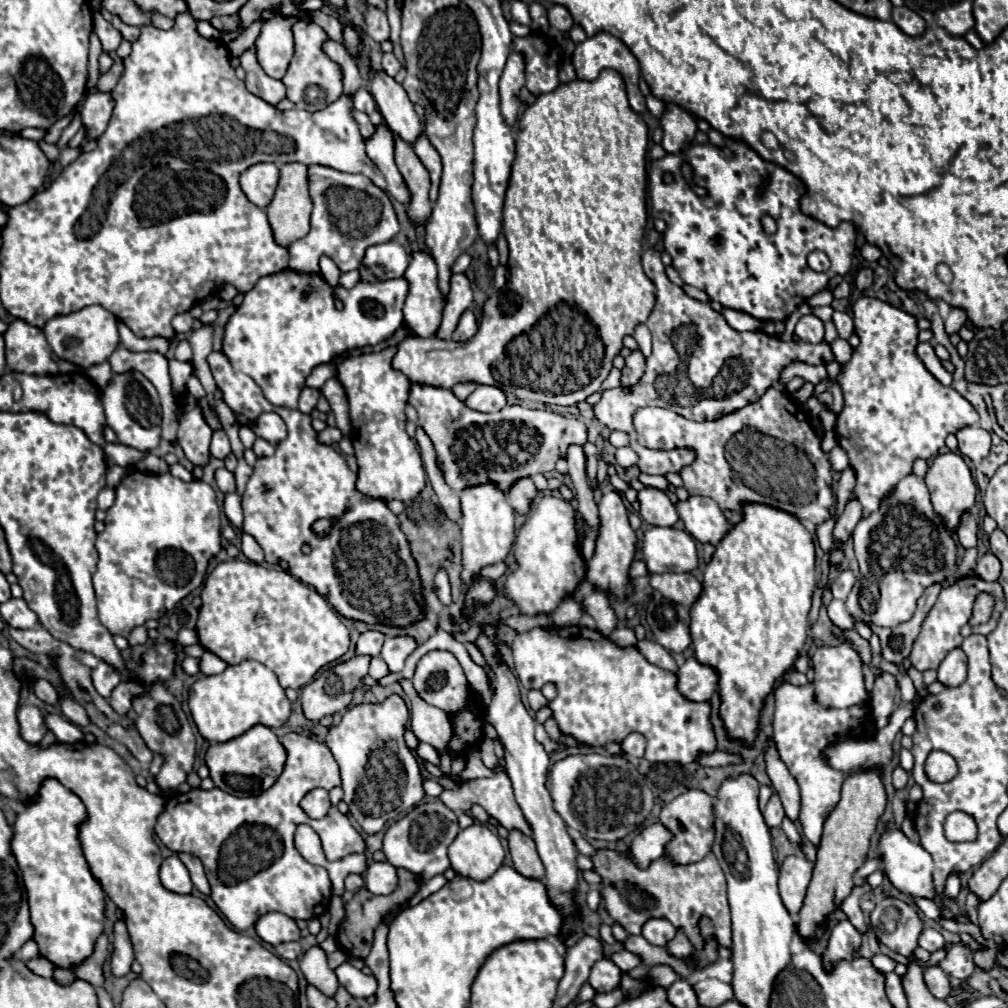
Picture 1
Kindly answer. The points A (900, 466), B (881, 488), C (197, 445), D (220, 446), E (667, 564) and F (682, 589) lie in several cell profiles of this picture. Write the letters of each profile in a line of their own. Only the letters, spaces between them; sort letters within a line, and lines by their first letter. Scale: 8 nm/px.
A B
C
D
E
F

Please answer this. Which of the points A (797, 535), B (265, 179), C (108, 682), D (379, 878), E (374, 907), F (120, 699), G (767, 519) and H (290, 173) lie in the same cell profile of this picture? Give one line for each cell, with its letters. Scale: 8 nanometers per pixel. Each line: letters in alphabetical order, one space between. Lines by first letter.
A G
B
C
D
E
F
H

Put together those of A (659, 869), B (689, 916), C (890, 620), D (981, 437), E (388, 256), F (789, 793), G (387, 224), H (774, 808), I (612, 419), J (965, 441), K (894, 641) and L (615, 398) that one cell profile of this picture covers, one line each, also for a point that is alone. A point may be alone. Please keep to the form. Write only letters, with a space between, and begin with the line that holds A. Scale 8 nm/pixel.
A B
C
D J
E
F
G
H
I L
K

